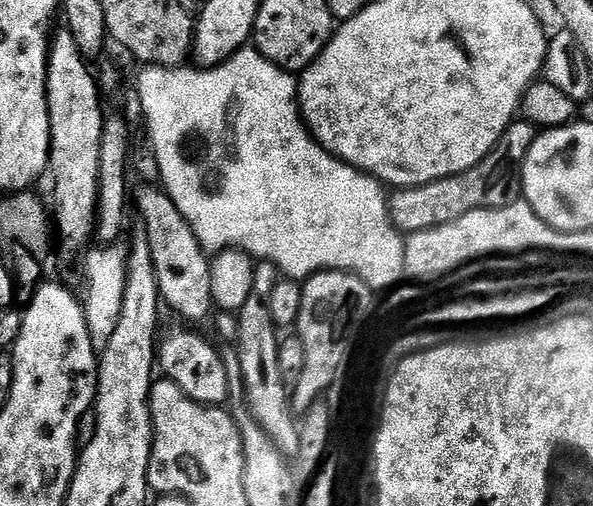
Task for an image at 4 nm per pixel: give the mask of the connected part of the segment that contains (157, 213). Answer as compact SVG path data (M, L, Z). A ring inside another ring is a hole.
M142 186L138 192L138 212L142 215L141 227L146 229L161 303L186 320L209 321L214 308L211 257L200 246L196 234L192 234L192 226L180 214L176 202L158 186Z

